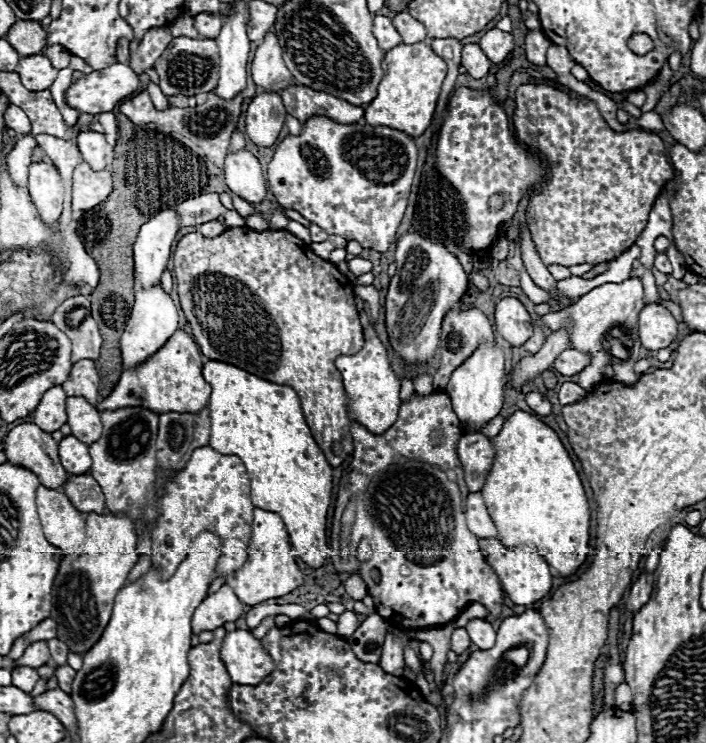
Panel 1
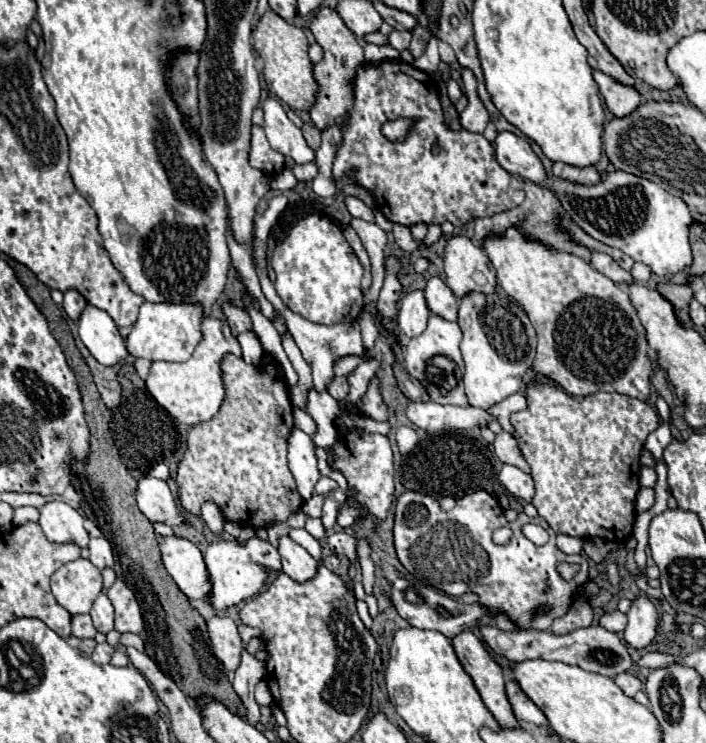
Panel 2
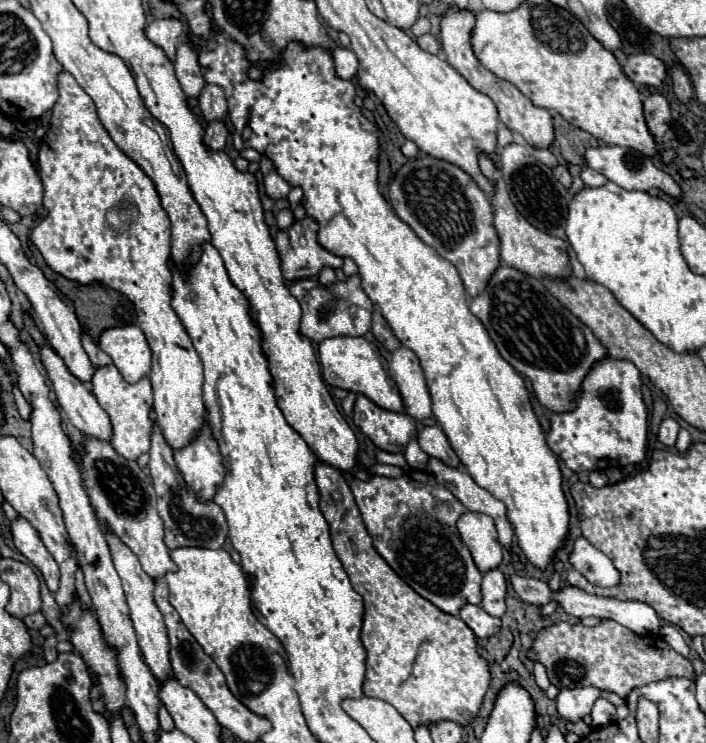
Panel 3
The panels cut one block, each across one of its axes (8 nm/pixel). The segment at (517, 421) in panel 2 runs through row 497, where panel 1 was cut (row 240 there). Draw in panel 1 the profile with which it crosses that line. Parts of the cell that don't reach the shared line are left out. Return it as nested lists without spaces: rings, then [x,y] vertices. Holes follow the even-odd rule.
[[[546,84],[518,86],[512,122],[516,140],[530,152],[536,152],[548,168],[542,186],[528,194],[526,206],[526,224],[542,262],[562,266],[602,264],[618,258],[634,246],[646,226],[652,204],[664,184],[674,178],[674,168],[666,156],[662,140],[642,128],[632,132],[614,132],[590,98],[570,98],[562,90]]]

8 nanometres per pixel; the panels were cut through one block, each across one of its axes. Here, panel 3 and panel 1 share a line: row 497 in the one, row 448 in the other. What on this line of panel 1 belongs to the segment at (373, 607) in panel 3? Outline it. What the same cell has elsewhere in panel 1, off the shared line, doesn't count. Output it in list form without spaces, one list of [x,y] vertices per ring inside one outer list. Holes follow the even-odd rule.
[[[242,226],[228,228],[216,238],[204,238],[200,232],[192,232],[178,242],[172,260],[180,306],[200,352],[210,360],[226,362],[270,382],[294,388],[316,444],[332,466],[340,466],[352,454],[354,446],[352,436],[348,436],[348,400],[334,360],[342,354],[360,352],[364,344],[352,282],[334,264],[318,258],[308,244],[286,230],[254,232]]]

